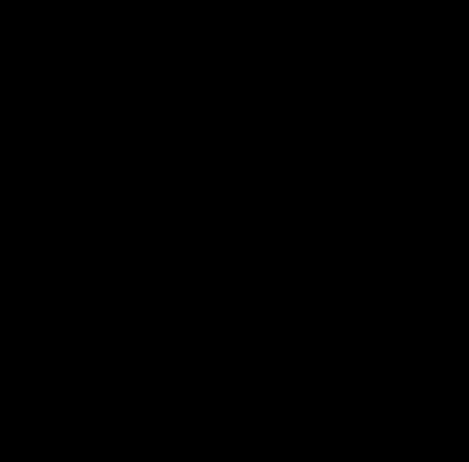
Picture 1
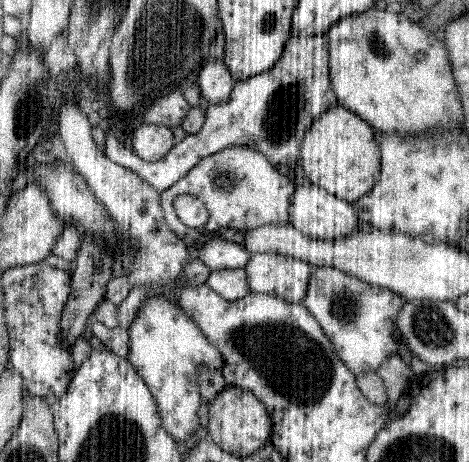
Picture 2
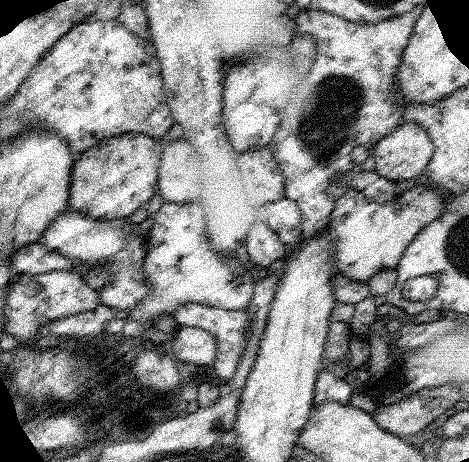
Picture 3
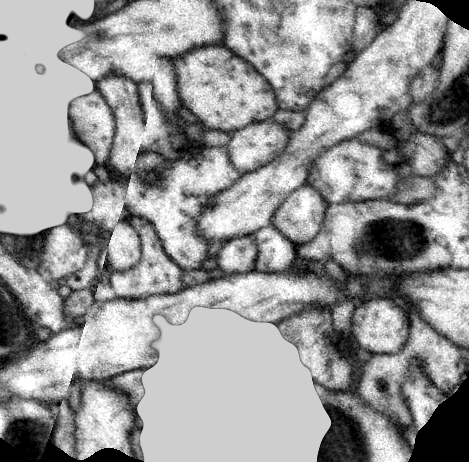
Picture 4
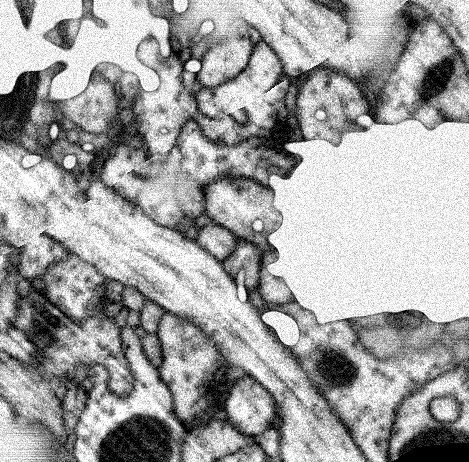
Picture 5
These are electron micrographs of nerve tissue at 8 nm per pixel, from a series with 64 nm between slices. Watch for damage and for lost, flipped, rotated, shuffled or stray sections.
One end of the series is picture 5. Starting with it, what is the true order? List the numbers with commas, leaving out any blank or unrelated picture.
5, 4, 3, 2

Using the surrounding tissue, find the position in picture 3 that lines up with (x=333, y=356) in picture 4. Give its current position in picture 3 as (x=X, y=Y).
(x=406, y=209)

